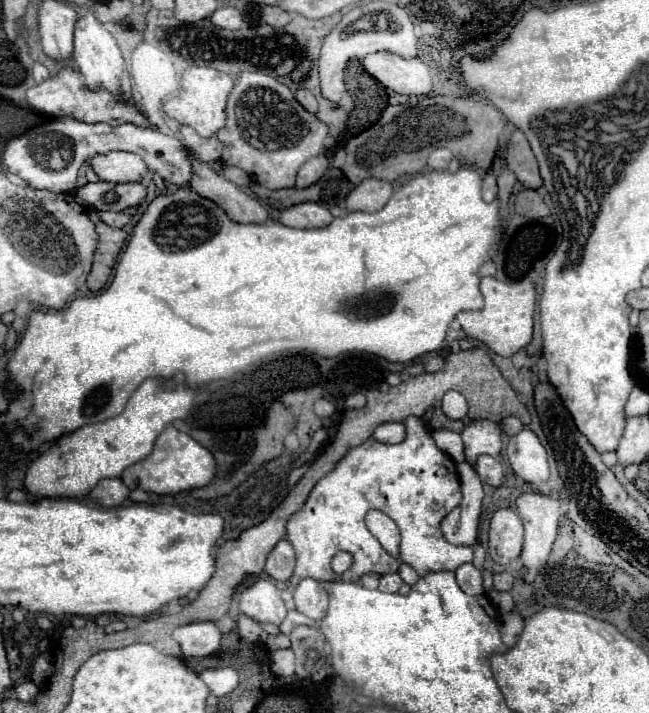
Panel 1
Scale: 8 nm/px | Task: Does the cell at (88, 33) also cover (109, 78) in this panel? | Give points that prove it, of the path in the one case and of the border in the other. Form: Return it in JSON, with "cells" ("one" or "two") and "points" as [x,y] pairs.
{"cells":"one","points":[[103,57]]}

